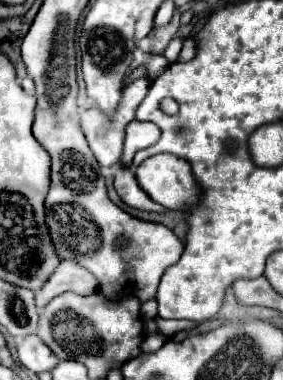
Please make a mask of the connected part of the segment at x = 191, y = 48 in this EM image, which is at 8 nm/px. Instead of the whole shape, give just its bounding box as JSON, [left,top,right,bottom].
[177,38,197,62]

